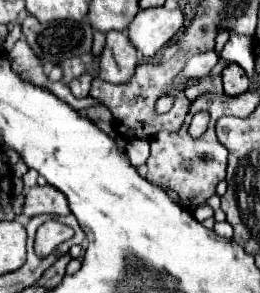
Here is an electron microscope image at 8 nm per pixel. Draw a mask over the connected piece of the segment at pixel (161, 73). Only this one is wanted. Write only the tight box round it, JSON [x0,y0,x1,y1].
[90,50,190,140]

